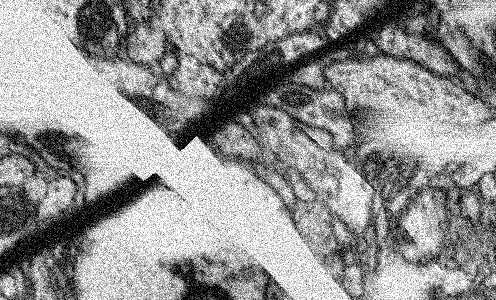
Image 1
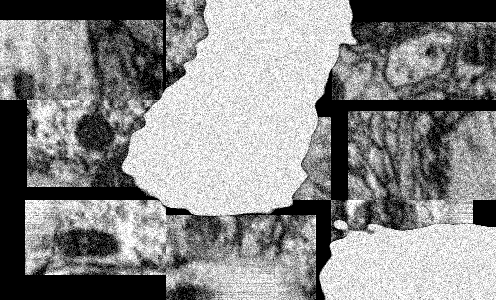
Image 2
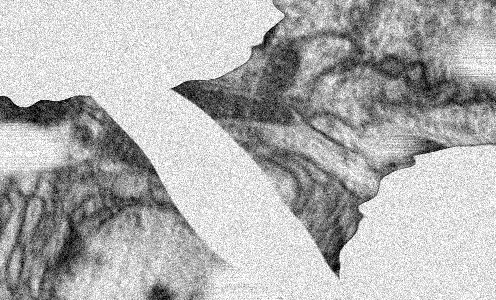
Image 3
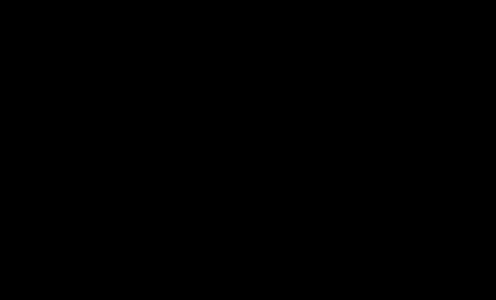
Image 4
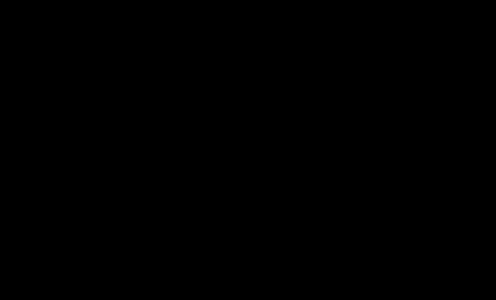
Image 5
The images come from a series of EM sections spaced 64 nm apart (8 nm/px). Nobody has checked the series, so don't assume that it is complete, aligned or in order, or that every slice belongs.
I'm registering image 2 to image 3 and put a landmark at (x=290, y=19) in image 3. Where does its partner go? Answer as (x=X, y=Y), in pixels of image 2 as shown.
(x=126, y=126)

